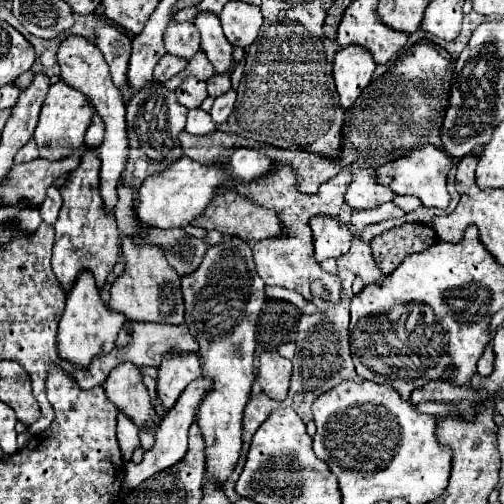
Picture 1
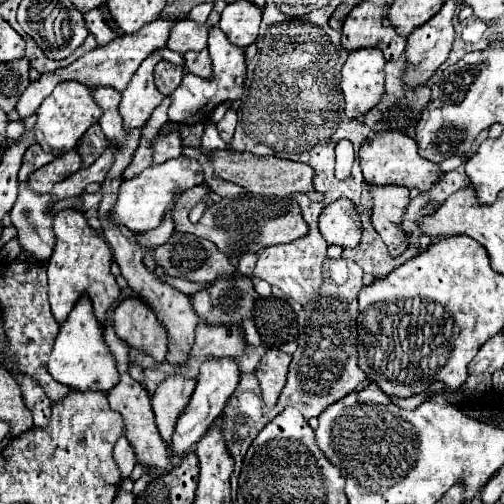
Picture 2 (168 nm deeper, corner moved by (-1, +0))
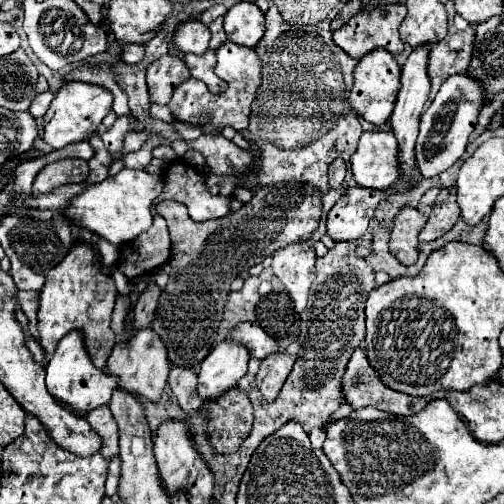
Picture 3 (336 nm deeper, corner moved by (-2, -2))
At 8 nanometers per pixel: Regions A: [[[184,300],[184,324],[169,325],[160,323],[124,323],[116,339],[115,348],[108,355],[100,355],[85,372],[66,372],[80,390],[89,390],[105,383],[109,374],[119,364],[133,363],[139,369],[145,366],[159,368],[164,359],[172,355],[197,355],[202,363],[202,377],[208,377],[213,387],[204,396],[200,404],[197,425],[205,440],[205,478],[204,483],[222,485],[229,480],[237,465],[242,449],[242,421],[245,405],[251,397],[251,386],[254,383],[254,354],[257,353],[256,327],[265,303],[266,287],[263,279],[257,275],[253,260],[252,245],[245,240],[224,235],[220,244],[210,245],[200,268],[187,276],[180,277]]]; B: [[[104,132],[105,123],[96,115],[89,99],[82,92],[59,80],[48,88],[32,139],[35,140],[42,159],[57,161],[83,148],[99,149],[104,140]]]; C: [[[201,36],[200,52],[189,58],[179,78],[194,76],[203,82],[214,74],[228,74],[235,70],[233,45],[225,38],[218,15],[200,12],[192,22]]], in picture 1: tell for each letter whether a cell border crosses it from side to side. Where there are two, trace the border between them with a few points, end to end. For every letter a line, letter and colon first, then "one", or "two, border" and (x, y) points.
A: two, border (184, 322), (198, 344), (200, 356)
B: two, border (95, 115), (91, 118), (84, 131), (83, 147)
C: two, border (200, 51), (209, 59), (214, 73)

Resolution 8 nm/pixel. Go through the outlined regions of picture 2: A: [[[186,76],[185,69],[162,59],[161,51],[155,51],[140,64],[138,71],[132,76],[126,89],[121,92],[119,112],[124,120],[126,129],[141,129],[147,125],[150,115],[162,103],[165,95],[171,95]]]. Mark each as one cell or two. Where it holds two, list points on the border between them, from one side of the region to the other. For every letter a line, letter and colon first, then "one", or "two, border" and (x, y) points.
A: two, border (162, 59), (153, 68), (153, 82), (155, 87), (164, 95)

